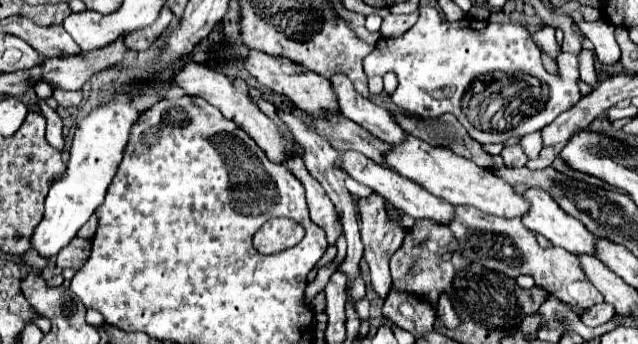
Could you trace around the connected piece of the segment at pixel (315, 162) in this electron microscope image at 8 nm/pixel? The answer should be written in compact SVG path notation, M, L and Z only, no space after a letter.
M277 109L277 115L279 119L283 121L283 125L291 131L291 135L295 137L295 141L303 147L303 161L305 161L305 167L307 171L325 187L329 199L333 201L337 213L341 215L341 221L343 221L343 231L345 231L345 239L347 239L347 259L343 261L343 265L339 267L339 271L343 271L347 275L347 279L353 281L351 289L347 289L347 295L353 297L353 301L365 297L365 283L361 279L361 271L359 271L359 261L363 257L363 243L359 239L359 219L357 219L357 207L355 207L355 201L353 201L353 195L347 191L345 187L345 179L347 179L347 173L343 173L343 169L339 169L339 151L333 149L333 145L321 137L317 133L317 129L313 129L303 117L297 117L293 113L287 113L283 109Z

